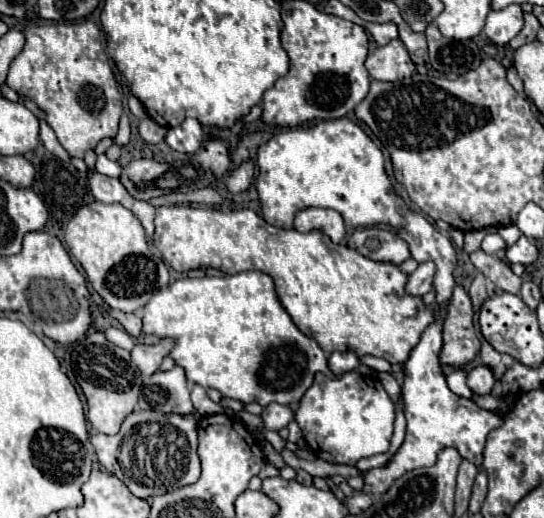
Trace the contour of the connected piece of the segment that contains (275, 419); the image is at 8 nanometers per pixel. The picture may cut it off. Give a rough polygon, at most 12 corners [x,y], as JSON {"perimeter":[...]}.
{"perimeter":[[279,403],[263,407],[267,429],[281,431],[293,419],[293,411]]}

